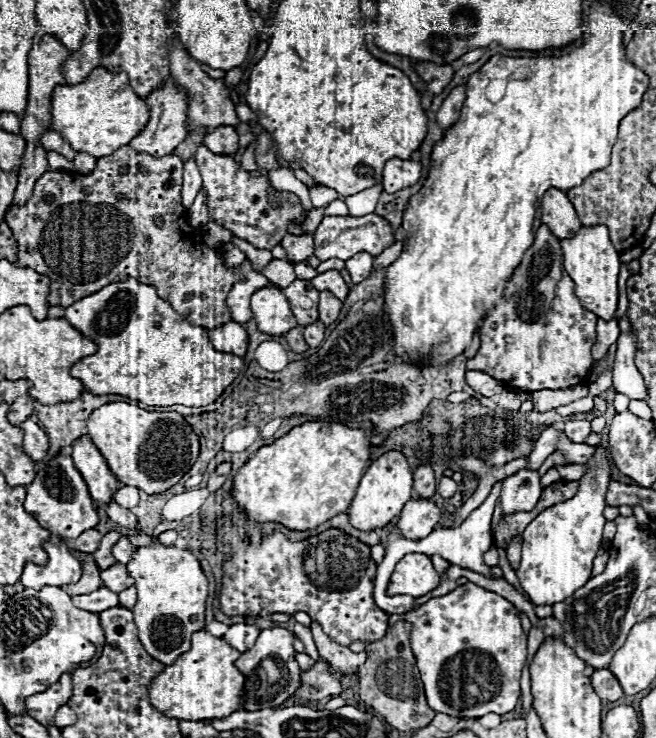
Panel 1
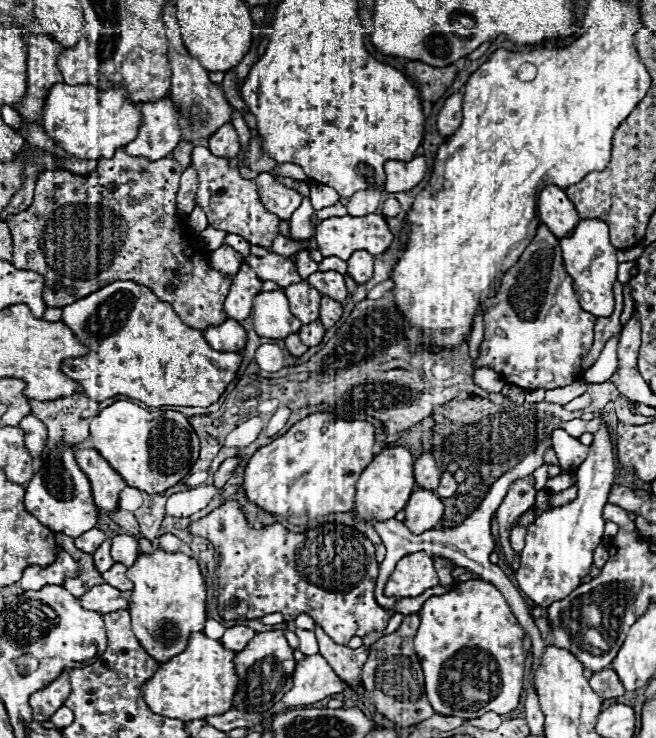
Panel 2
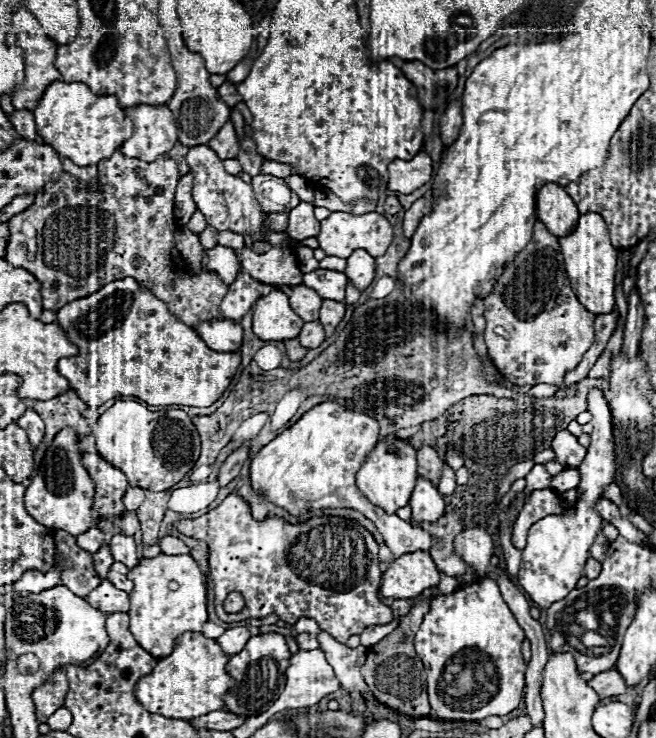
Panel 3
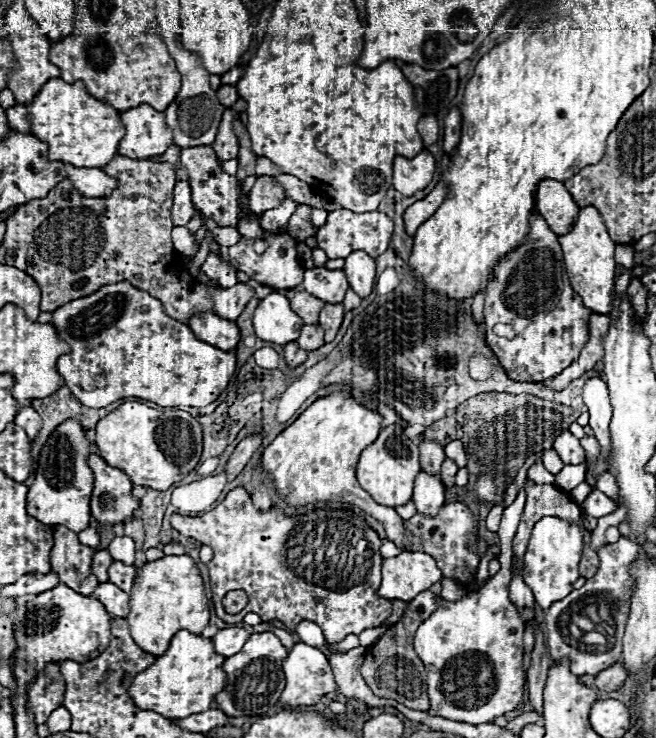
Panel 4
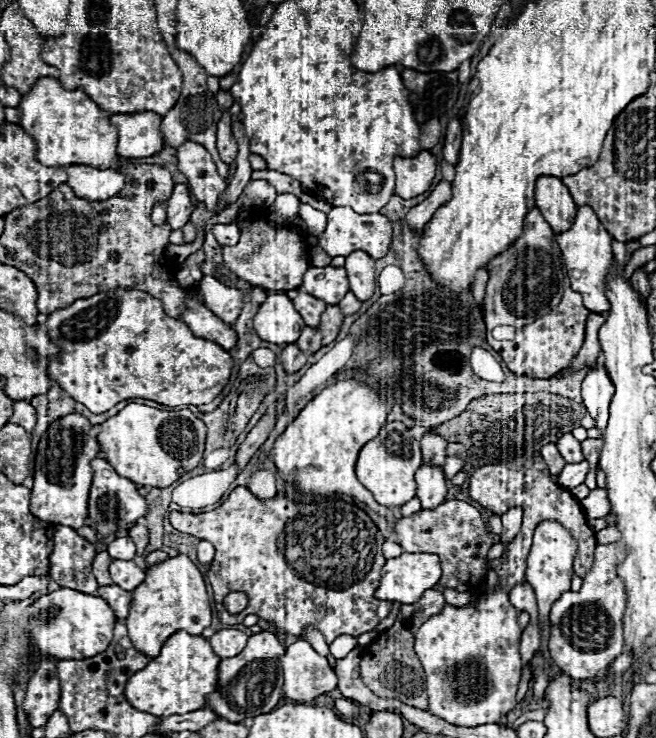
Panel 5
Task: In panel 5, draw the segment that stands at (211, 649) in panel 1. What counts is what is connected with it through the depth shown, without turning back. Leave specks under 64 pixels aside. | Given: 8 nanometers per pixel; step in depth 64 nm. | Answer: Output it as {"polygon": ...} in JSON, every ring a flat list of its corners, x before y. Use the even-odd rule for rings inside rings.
{"polygon":[[178,630,166,640,160,656,152,658,146,668,138,670,128,680,124,694,136,710,150,712,154,716,188,714,190,710,204,708,206,696,216,690,218,664,220,658,210,650,210,642,206,638]]}

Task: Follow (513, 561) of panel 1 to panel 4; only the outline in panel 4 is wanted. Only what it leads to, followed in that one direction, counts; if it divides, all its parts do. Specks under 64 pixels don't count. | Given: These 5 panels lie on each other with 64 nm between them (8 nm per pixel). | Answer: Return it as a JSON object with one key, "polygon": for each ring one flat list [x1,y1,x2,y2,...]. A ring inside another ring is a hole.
{"polygon":[[526,480,524,484,526,490,526,506,518,524,518,532,512,540,514,546,514,554,516,558,522,562,524,552,528,548,528,540,530,540,530,530,534,528,534,524,544,518,544,516,558,516,564,518,568,522,578,522,578,504,574,504,570,500,570,496,562,490,558,490,554,484,530,484]]}

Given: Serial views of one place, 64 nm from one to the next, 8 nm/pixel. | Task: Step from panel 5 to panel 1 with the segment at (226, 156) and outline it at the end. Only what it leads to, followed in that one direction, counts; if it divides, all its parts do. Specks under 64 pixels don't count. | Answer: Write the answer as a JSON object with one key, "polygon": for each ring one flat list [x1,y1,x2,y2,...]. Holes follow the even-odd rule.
{"polygon":[[218,126,206,132,204,146,214,154,234,154,238,148,238,134,232,126]]}

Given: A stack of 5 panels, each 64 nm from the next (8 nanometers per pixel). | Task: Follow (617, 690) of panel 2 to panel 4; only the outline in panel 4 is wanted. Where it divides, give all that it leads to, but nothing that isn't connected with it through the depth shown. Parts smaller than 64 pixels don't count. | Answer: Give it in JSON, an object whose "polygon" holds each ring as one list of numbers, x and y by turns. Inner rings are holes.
{"polygon":[[616,662,612,664,608,670,602,670,596,680,594,680,594,686,600,690,600,692,614,692,618,688,624,686,624,680,626,680,626,670,622,666,622,662]]}

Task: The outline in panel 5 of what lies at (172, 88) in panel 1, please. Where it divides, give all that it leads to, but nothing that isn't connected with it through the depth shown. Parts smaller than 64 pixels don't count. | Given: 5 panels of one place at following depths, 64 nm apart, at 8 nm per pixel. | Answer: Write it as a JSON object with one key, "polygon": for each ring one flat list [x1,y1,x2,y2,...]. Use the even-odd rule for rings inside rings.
{"polygon":[[154,112,114,114,112,124,118,128,118,156,120,158,146,158,162,152,166,146,160,132,162,116]]}

